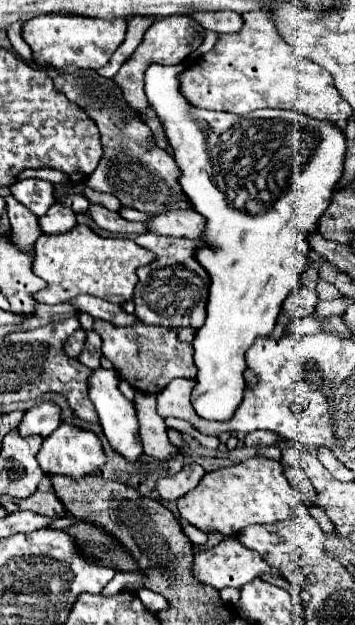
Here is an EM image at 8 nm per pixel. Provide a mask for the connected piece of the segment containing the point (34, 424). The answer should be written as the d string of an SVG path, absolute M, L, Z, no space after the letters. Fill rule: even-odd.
M40 402L24 414L18 426L18 434L24 438L34 434L48 438L58 426L60 426L60 408L52 402Z

